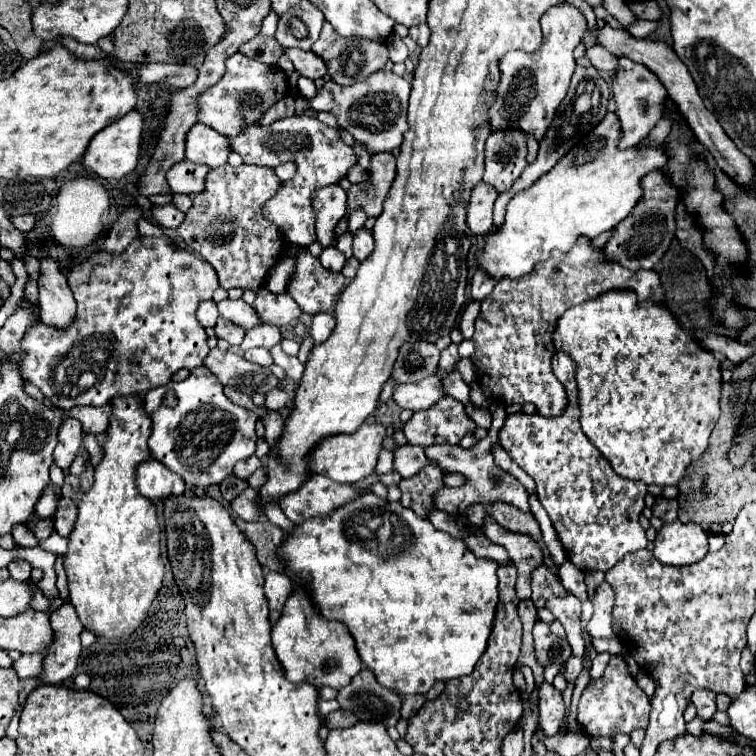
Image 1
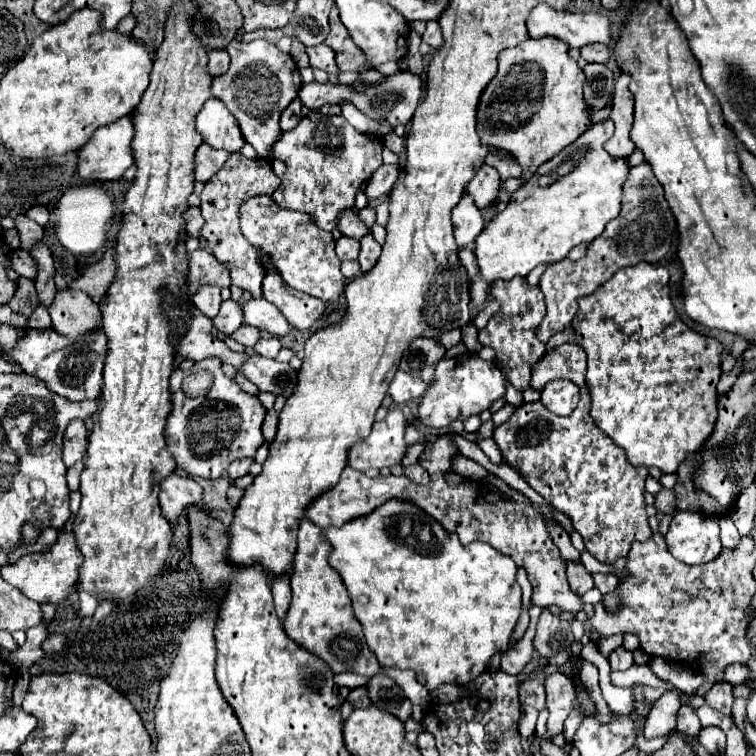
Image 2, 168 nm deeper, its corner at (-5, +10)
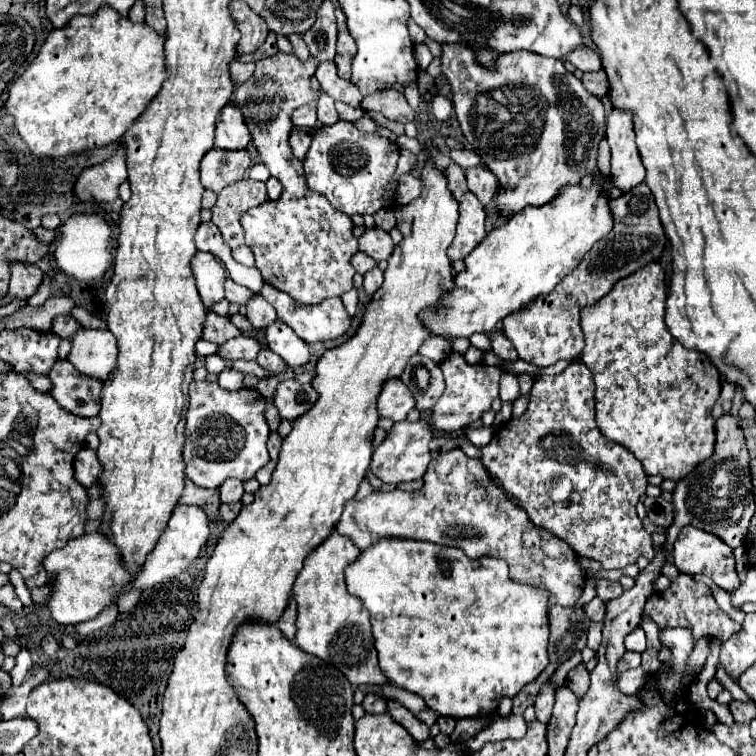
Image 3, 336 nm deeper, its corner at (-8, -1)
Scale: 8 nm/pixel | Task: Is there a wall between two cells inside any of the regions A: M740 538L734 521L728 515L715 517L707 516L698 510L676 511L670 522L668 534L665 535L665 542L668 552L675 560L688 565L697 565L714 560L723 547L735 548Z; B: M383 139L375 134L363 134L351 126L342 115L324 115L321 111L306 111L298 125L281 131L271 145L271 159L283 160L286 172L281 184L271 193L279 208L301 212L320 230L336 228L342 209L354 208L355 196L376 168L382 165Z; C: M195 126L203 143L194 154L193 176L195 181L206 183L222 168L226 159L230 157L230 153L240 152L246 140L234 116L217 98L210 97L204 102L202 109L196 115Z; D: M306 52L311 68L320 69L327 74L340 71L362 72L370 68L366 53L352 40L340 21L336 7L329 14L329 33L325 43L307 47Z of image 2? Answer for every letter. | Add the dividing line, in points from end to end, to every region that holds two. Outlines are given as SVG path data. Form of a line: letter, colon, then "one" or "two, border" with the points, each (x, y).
A: two, border (719, 517), (718, 536), (723, 546)
B: one
C: two, border (203, 143), (205, 142), (215, 149), (225, 150), (229, 153)
D: two, border (325, 42), (333, 51), (334, 61), (339, 69)

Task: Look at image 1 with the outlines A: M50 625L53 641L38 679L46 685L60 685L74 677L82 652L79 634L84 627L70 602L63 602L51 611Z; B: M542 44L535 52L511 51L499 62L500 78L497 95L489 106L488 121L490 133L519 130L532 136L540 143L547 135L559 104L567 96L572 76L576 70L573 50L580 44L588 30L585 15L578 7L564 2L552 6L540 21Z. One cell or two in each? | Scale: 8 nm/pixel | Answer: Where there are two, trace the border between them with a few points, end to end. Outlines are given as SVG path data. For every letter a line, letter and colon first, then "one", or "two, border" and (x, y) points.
A: one
B: one

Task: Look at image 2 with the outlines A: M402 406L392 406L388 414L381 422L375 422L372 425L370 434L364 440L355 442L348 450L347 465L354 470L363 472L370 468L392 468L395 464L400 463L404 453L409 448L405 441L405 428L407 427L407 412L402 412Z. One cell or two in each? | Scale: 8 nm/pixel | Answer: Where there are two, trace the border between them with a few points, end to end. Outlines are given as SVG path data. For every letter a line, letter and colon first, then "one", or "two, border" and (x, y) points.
A: one

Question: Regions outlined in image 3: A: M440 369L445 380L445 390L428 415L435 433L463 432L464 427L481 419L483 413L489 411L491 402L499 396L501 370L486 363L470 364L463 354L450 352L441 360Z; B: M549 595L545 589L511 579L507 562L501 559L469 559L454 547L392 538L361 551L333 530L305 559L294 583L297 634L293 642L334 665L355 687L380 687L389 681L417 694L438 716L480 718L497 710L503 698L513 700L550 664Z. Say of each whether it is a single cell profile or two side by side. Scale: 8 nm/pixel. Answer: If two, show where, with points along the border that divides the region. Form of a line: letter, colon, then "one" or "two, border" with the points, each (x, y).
A: one
B: two, border (362, 551), (344, 570), (345, 585), (368, 611), (378, 666), (388, 680)

